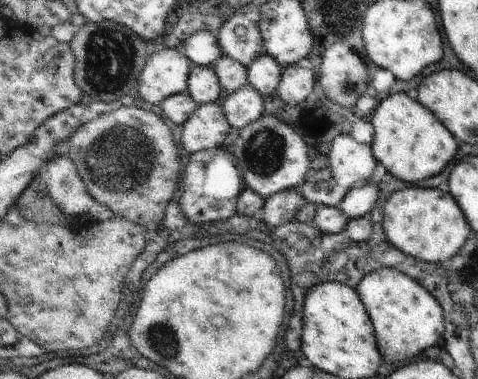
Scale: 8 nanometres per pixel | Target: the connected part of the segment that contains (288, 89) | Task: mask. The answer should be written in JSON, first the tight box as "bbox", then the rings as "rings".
{"bbox":[276,63,316,106],"rings":[[[294,63],[283,67],[276,93],[286,104],[296,106],[309,97],[308,94],[312,92],[314,84],[316,78],[312,69]]]}

